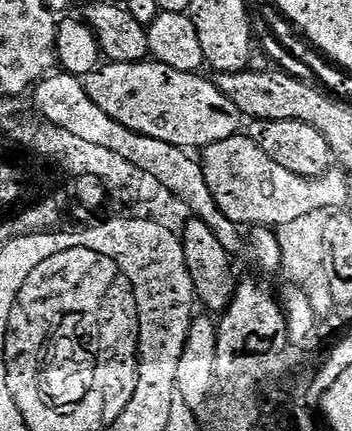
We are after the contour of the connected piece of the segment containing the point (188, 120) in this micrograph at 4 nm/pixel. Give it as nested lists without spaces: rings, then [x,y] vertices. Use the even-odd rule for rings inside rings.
[[[146,59],[122,65],[102,64],[96,73],[90,73],[84,78],[84,83],[89,98],[99,107],[103,107],[103,111],[107,111],[111,119],[123,123],[123,127],[131,131],[142,133],[151,139],[163,139],[163,143],[178,145],[181,149],[201,151],[211,143],[231,139],[242,132],[243,114],[239,107],[223,91],[219,91],[219,87],[215,87],[208,76],[201,73],[175,71],[175,67],[167,67],[155,60]]]

